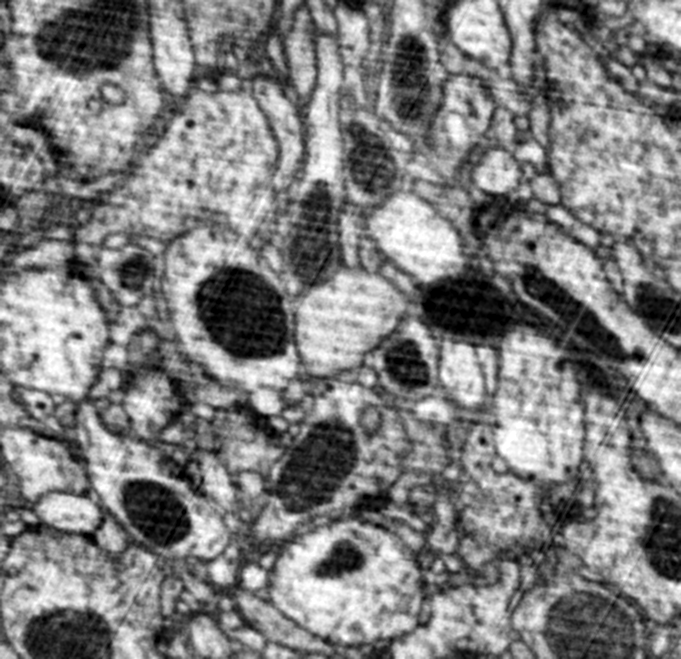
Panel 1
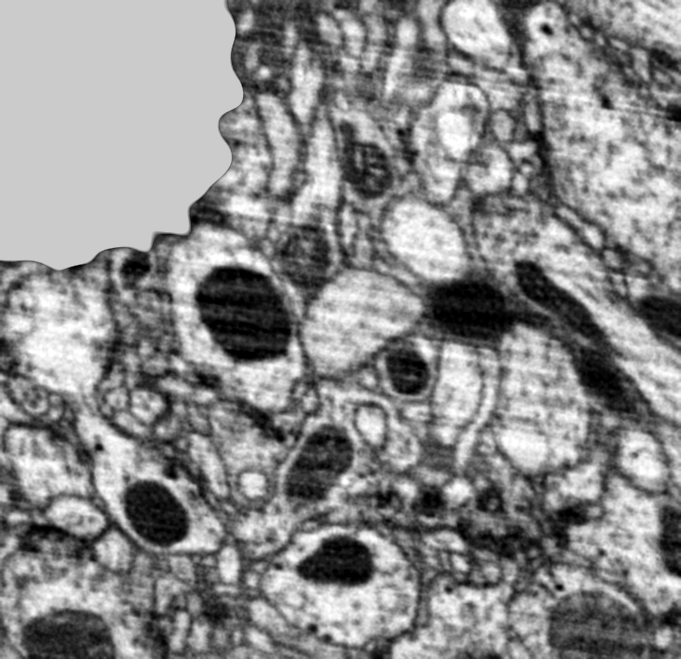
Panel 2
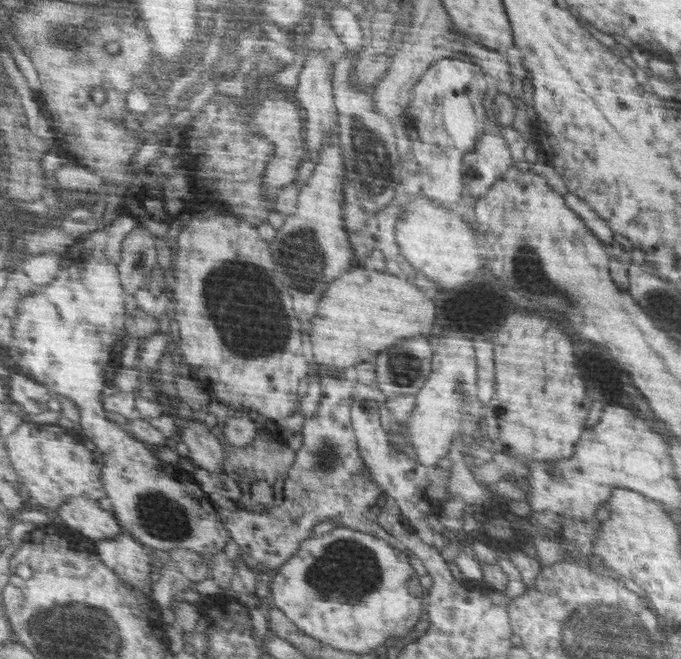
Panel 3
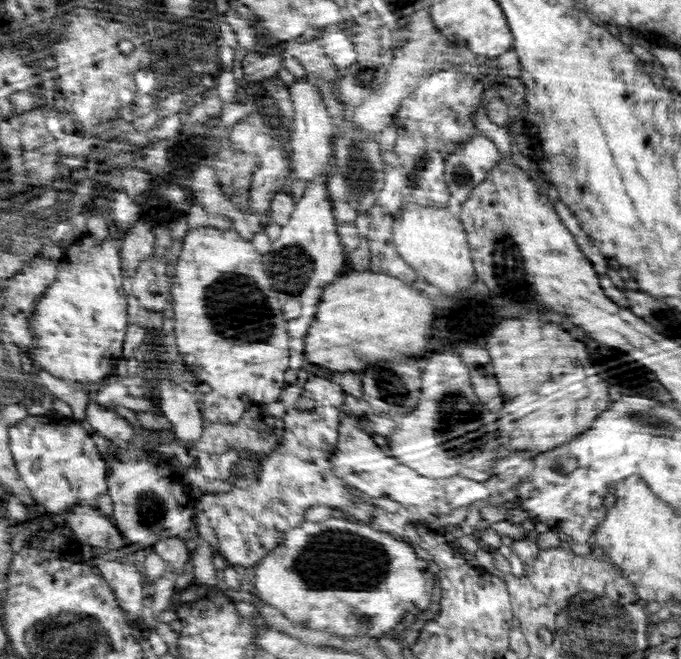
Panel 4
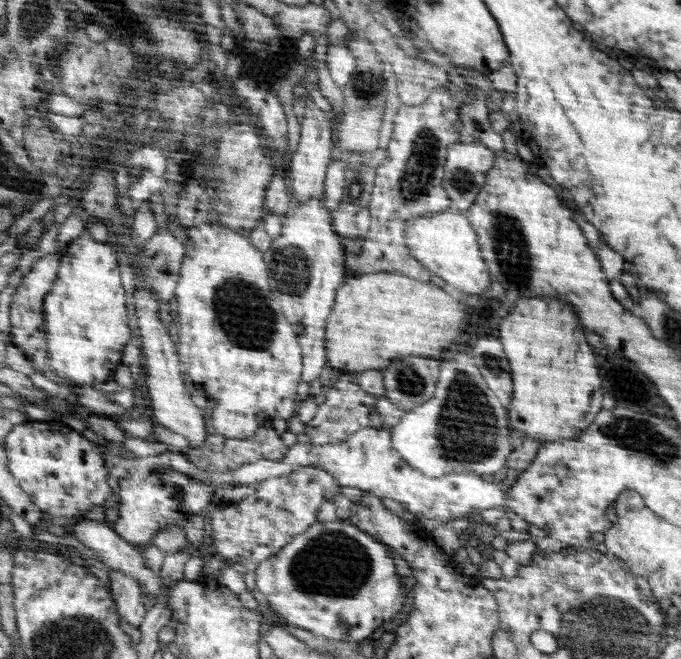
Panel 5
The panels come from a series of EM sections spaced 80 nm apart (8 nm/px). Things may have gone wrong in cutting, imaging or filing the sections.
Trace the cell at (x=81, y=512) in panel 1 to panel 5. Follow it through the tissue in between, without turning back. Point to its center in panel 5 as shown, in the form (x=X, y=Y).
(x=112, y=548)

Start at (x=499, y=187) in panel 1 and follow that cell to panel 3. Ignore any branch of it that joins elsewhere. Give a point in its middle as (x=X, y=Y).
(x=492, y=159)

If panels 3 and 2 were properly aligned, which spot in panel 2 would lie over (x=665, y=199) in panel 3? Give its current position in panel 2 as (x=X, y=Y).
(x=664, y=212)

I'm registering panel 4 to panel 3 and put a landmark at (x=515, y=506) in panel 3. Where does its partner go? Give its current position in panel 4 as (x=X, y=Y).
(x=521, y=502)

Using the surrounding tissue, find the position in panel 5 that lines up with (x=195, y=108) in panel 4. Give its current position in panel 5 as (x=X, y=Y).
(x=194, y=110)

